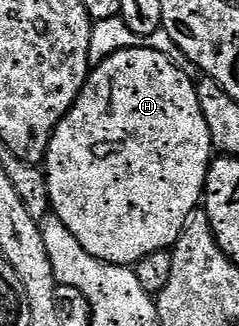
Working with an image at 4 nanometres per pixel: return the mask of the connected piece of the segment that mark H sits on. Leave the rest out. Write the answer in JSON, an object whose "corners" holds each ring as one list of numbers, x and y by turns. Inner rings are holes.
{"corners":[[129,47,99,62,87,75,86,84,82,86,82,91,79,92,78,99,70,108,70,112,56,125,54,136,50,139,50,147,46,150,44,170,53,214,58,215,60,221,64,221,72,237,80,241,85,251,92,253,92,257,103,259,105,263,133,265,144,257,148,257,148,253,173,248,184,229,186,219,192,212,199,210,204,199,207,185,206,174,212,166,212,152,214,151,212,137,209,135,204,114,201,113,200,101,197,100,195,80,190,80,168,56,166,51,153,51,147,47]]}

